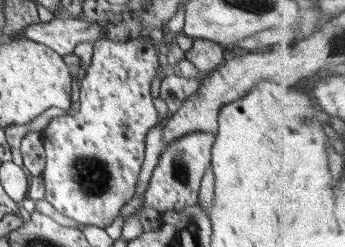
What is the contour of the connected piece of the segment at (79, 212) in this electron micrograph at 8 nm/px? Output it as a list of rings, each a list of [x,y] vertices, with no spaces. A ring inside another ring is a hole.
[[[146,35],[126,42],[114,42],[100,37],[92,42],[92,63],[80,82],[78,112],[70,112],[50,120],[41,133],[45,150],[45,166],[41,174],[45,199],[64,216],[82,226],[106,229],[114,222],[122,207],[132,200],[142,163],[144,163],[146,135],[162,118],[154,107],[150,92],[152,79],[158,74],[160,50]]]

